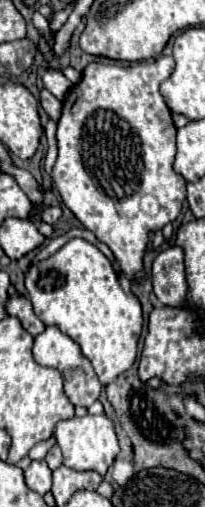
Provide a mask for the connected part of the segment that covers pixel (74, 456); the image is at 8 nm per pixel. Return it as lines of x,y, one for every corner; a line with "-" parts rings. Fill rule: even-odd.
86,414
84,418
74,416
74,418
68,418
68,420
60,420
56,424
54,436
58,440
62,454
64,454
64,466
68,466
72,470
96,470
98,474
104,476
108,466
114,462
116,454
120,452
114,424
104,414
100,414
100,416

